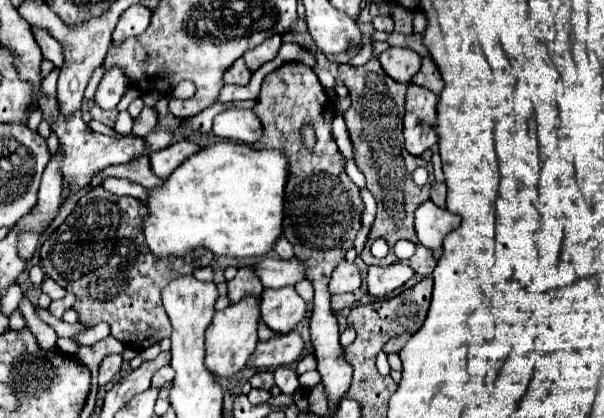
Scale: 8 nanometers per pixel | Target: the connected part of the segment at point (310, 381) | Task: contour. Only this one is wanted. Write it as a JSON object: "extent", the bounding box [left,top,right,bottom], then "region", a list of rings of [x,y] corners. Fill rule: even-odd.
{"extent":[298,369,321,389],"region":[[[315,369],[299,375],[298,380],[301,388],[310,389],[310,387],[314,387],[314,385],[317,385],[321,381],[321,376],[318,370]]]}

